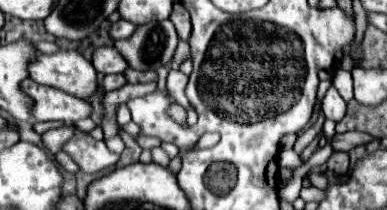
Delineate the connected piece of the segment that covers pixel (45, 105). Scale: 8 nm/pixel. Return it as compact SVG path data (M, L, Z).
M26 79L22 89L34 99L32 115L36 121L64 121L70 125L76 119L88 117L92 111L87 101L54 87L40 85L32 79Z

